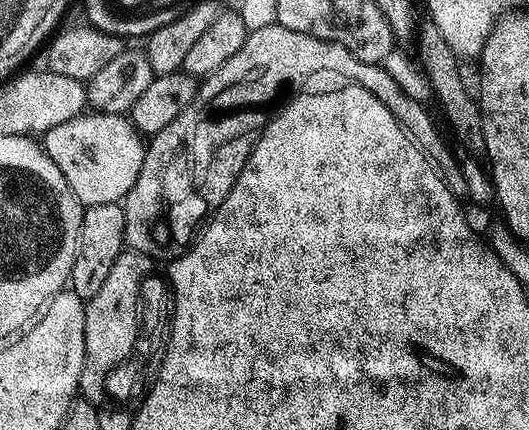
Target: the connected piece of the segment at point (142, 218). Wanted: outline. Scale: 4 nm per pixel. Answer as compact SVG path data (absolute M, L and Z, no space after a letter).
M276 23L267 27L250 29L243 47L219 67L219 71L209 74L198 84L195 99L172 123L167 123L163 131L152 134L145 147L143 167L139 167L139 179L135 179L135 187L127 191L124 199L127 220L125 222L125 243L132 252L146 253L148 257L155 258L158 254L155 239L149 239L149 225L153 223L157 209L159 209L159 189L163 183L165 169L187 169L190 164L180 161L181 153L188 146L191 138L195 137L195 129L200 121L208 118L214 111L238 111L246 107L265 107L268 101L276 99L280 93L289 92L289 95L303 93L326 93L331 89L343 87L363 87L395 115L401 125L401 130L407 134L420 149L421 153L429 160L429 164L437 170L445 186L451 190L458 199L466 196L465 175L462 166L457 165L453 153L449 150L437 125L422 102L411 99L387 75L384 64L368 65L363 63L347 47L339 47L339 43L331 43L323 39L315 39L311 35L303 35L299 31L287 31L287 27Z

